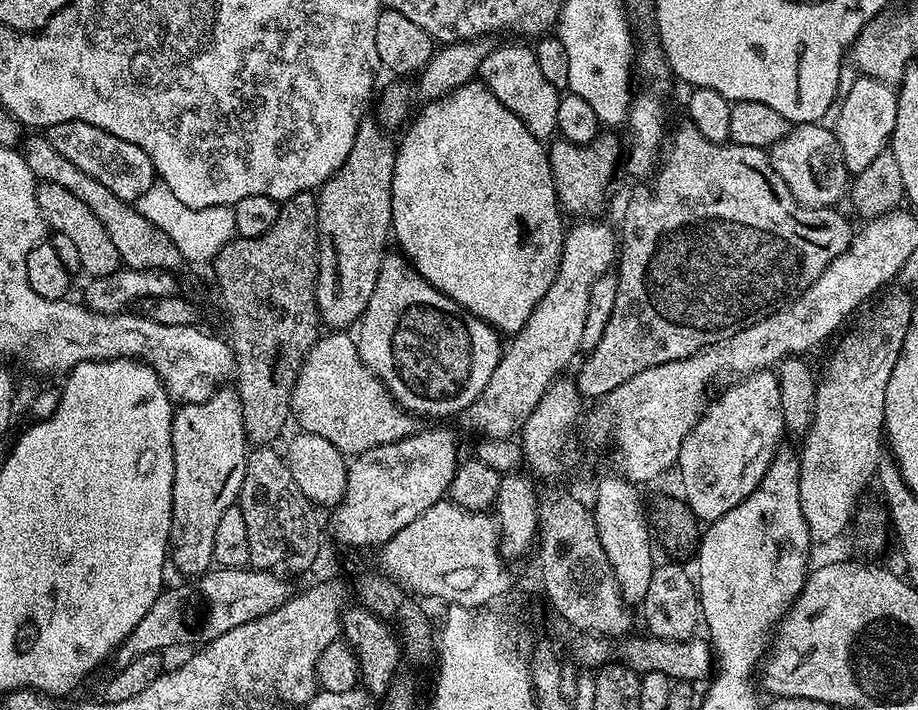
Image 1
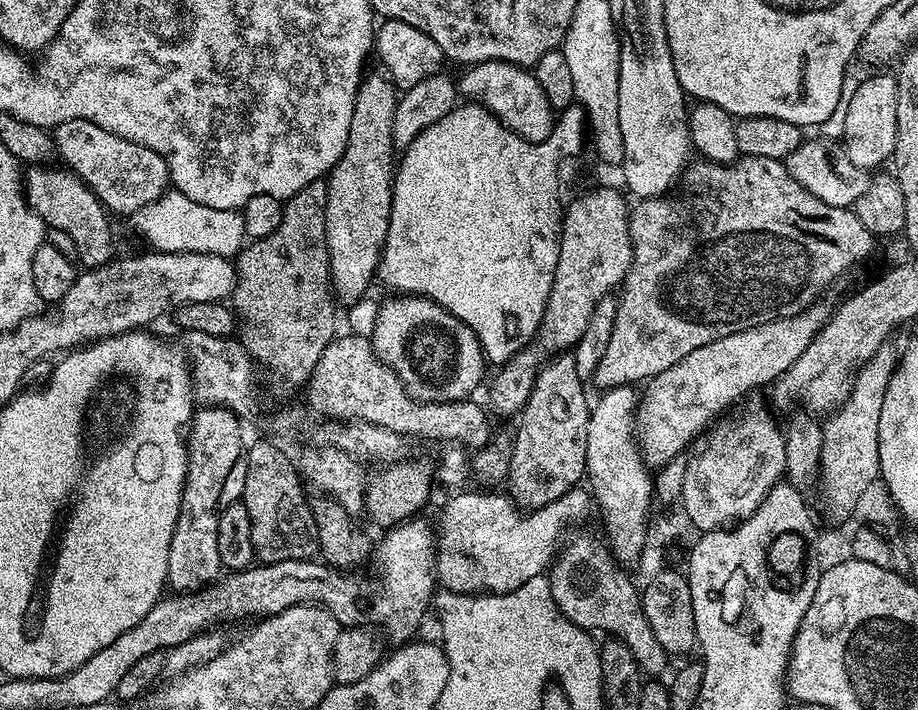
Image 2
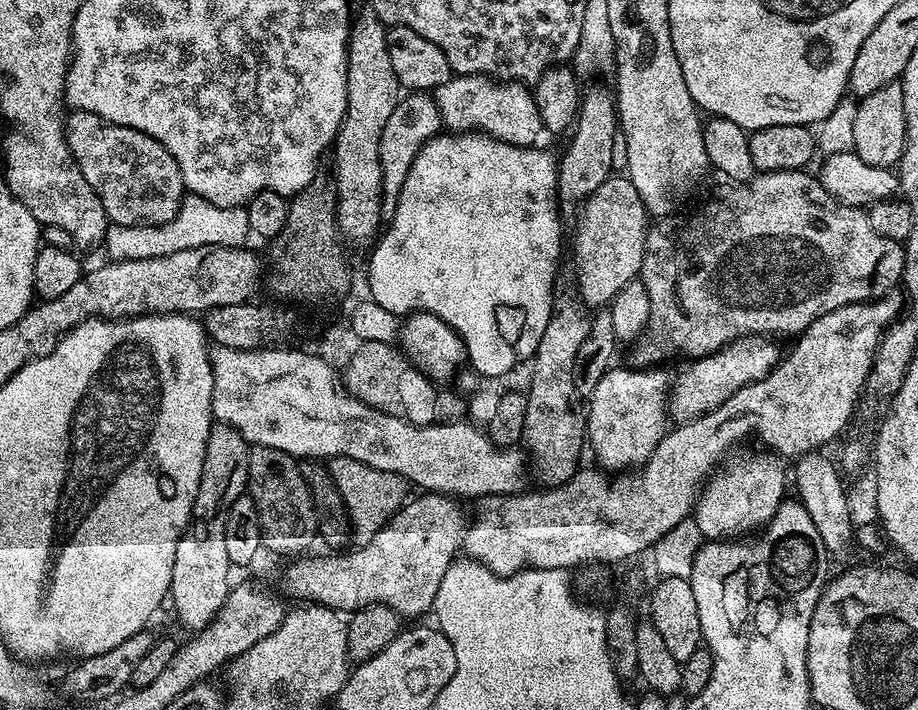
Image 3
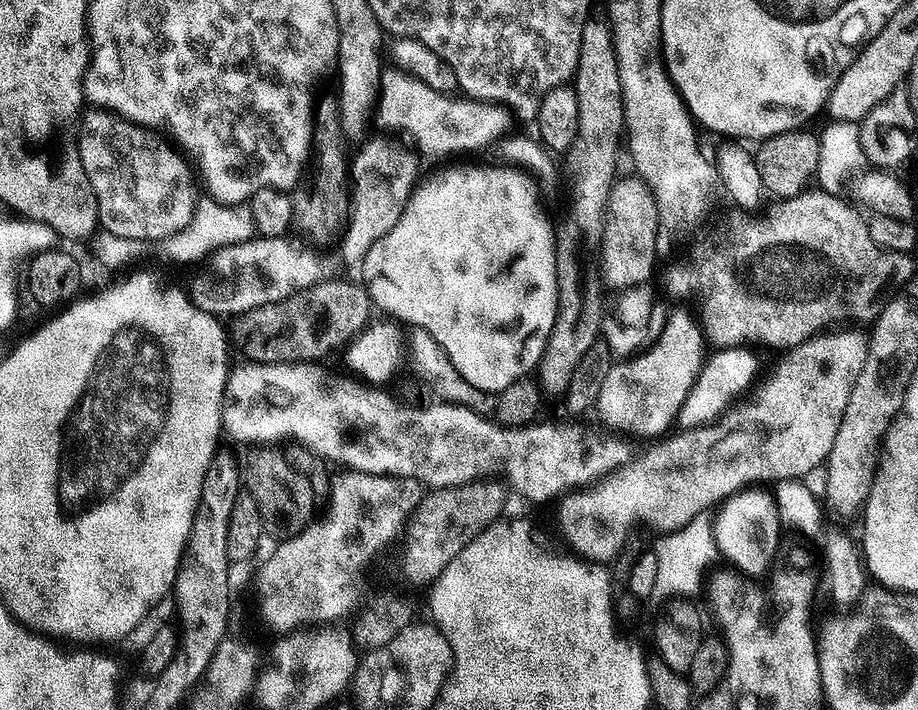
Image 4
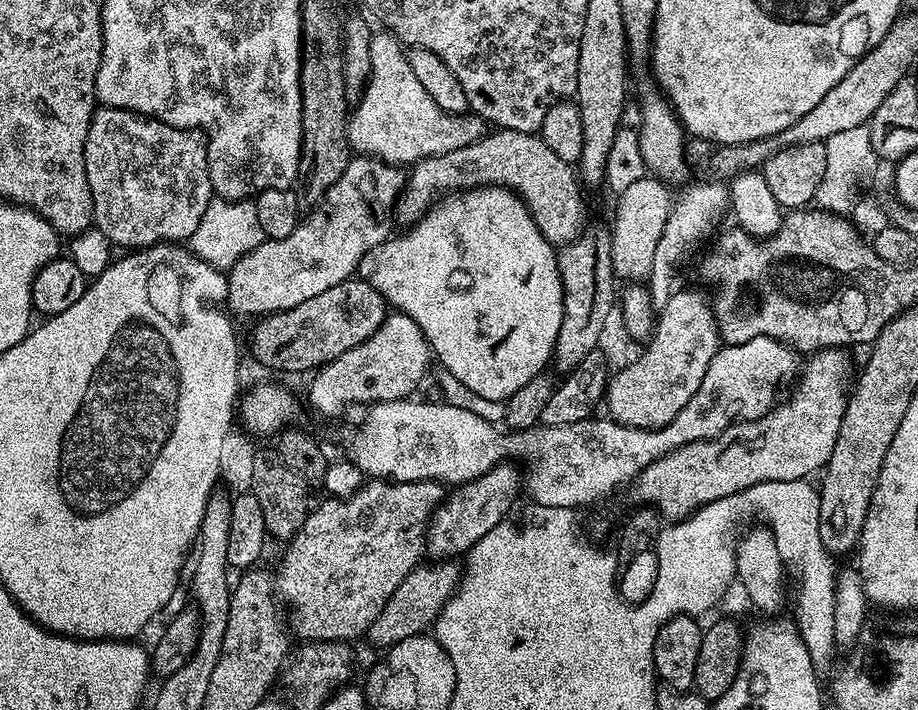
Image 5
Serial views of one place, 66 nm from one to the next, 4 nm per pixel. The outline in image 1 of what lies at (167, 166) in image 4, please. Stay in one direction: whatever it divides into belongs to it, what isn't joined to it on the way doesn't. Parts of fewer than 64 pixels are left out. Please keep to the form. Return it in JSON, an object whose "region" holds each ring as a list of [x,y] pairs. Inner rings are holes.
{"region":[[[58,122],[53,128],[47,129],[46,135],[54,150],[62,154],[62,158],[74,162],[74,166],[78,166],[82,174],[98,178],[98,182],[102,182],[102,186],[106,186],[106,190],[110,190],[110,194],[118,198],[134,202],[139,196],[146,194],[152,184],[157,183],[158,177],[146,150],[98,126],[90,126],[90,122]]]}

